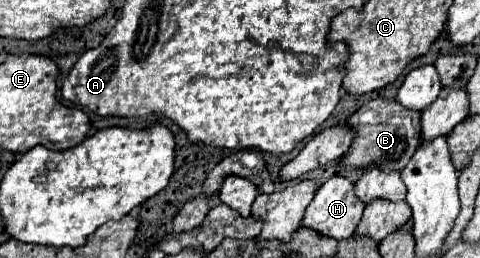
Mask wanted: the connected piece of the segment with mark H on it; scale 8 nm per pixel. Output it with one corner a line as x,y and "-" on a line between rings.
334,175
332,179
328,179
314,195
312,203
308,205
304,219
302,219
302,227
306,229
314,229
320,235
332,237
336,241
348,239
354,235
354,229
358,227
358,221
362,217
364,205
358,201
358,197
354,195
354,185
342,177
342,175

